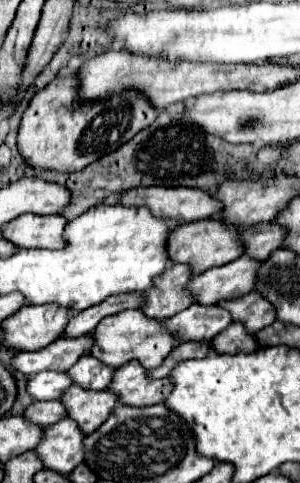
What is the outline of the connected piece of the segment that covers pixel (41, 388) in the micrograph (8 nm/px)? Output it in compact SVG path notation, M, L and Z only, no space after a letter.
M39 372L29 380L27 392L35 400L59 400L71 384L73 380L67 372Z

